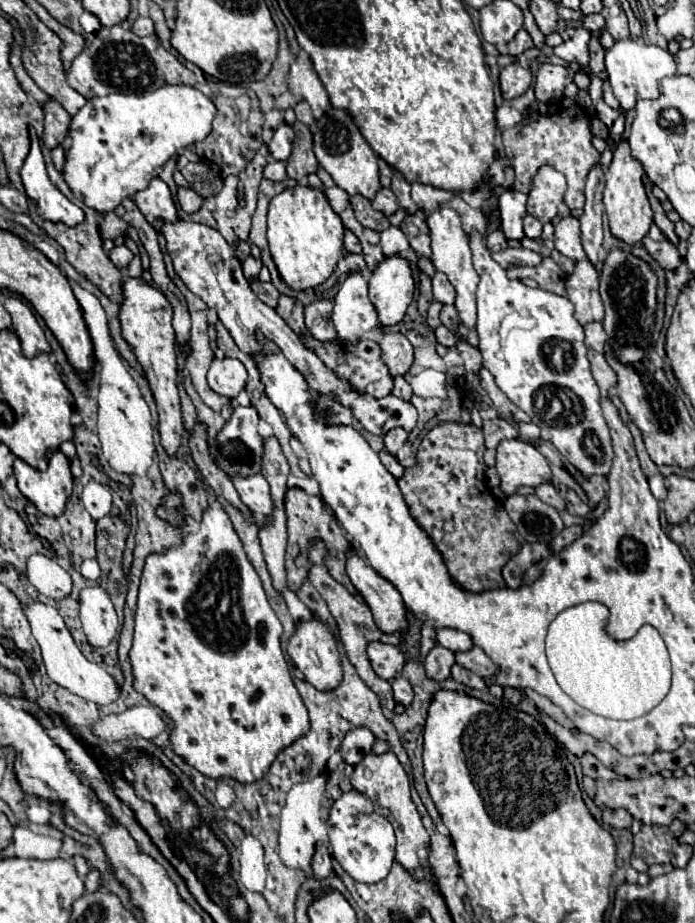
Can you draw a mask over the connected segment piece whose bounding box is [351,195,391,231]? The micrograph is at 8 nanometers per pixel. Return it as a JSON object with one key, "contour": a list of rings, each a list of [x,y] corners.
{"contour":[[[353,195],[351,197],[351,207],[355,211],[355,217],[361,225],[373,229],[373,231],[385,231],[391,227],[389,217],[385,217],[381,211],[371,207],[371,201],[361,197],[361,195]]]}

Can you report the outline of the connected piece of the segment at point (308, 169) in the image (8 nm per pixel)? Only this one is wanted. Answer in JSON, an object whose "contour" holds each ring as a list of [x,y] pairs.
{"contour":[[[301,121],[293,123],[295,129],[295,141],[293,141],[293,153],[287,159],[287,175],[295,181],[299,181],[301,177],[315,173],[319,163],[313,157],[313,137],[307,125],[303,125]]]}

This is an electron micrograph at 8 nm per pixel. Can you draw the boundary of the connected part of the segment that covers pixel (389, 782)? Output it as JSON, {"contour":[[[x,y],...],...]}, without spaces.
{"contour":[[[385,753],[385,755],[365,755],[363,761],[359,765],[355,765],[353,775],[351,775],[351,783],[355,789],[363,791],[365,795],[369,795],[369,799],[375,803],[375,811],[379,815],[383,815],[385,819],[389,819],[389,823],[395,829],[395,837],[397,837],[397,853],[395,853],[395,861],[401,863],[405,869],[413,871],[417,879],[427,877],[435,883],[435,877],[431,873],[431,869],[427,865],[423,865],[423,861],[419,859],[417,851],[419,849],[427,849],[429,845],[429,835],[421,823],[421,815],[417,813],[415,803],[411,801],[411,793],[409,793],[409,779],[401,767],[401,763],[397,761],[397,757],[393,753]]]}

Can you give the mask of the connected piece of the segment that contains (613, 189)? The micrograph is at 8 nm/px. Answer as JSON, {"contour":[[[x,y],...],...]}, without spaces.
{"contour":[[[625,141],[619,143],[619,147],[613,153],[609,171],[605,173],[607,185],[605,185],[605,193],[603,193],[603,203],[605,203],[605,213],[609,217],[611,233],[617,239],[625,241],[627,245],[641,243],[641,239],[647,235],[649,227],[653,225],[653,211],[651,211],[641,177],[643,177],[643,167],[631,157],[629,145]]]}

